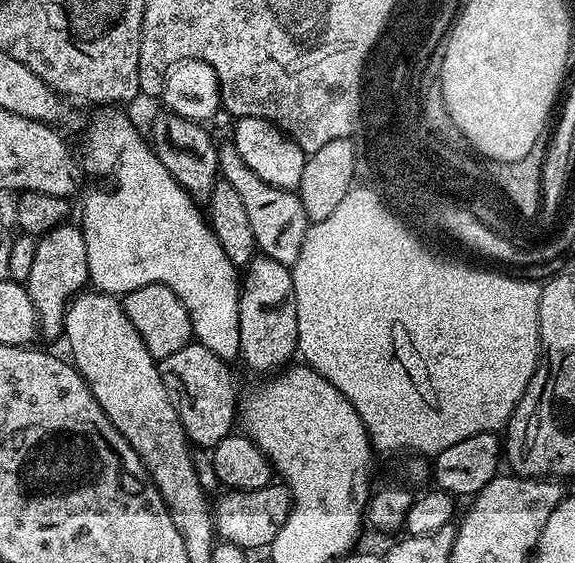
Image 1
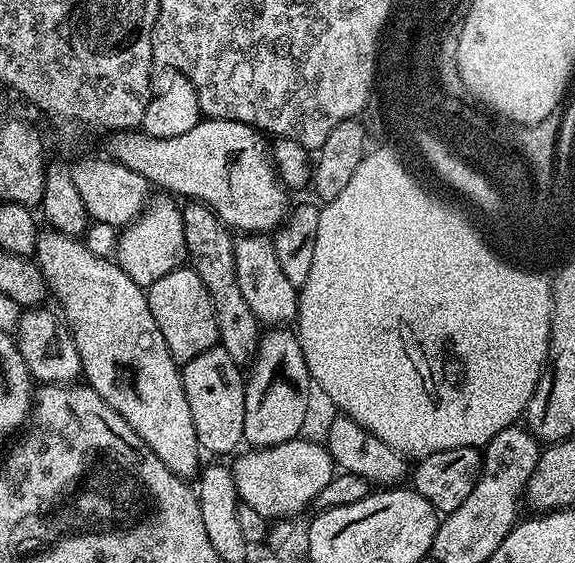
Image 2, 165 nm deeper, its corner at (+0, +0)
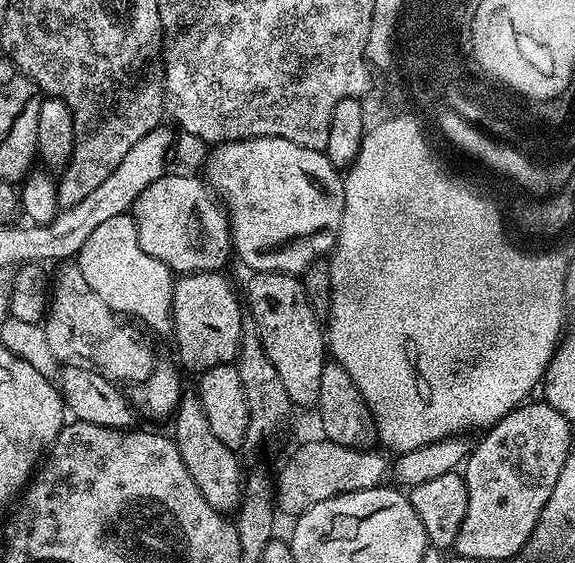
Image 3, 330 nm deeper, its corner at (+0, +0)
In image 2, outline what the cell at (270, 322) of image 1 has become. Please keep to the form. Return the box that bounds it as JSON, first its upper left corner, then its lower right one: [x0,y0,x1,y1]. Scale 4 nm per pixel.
[244,326,314,449]

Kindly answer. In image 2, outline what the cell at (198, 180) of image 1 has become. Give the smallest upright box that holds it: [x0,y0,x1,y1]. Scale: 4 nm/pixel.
[182,202,262,365]

